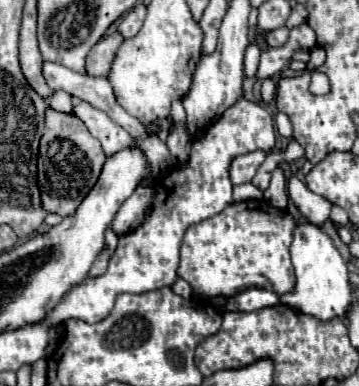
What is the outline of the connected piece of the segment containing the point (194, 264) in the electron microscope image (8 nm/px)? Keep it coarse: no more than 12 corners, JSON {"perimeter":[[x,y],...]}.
{"perimeter":[[231,203],[191,225],[177,275],[203,297],[295,289],[295,219]]}

